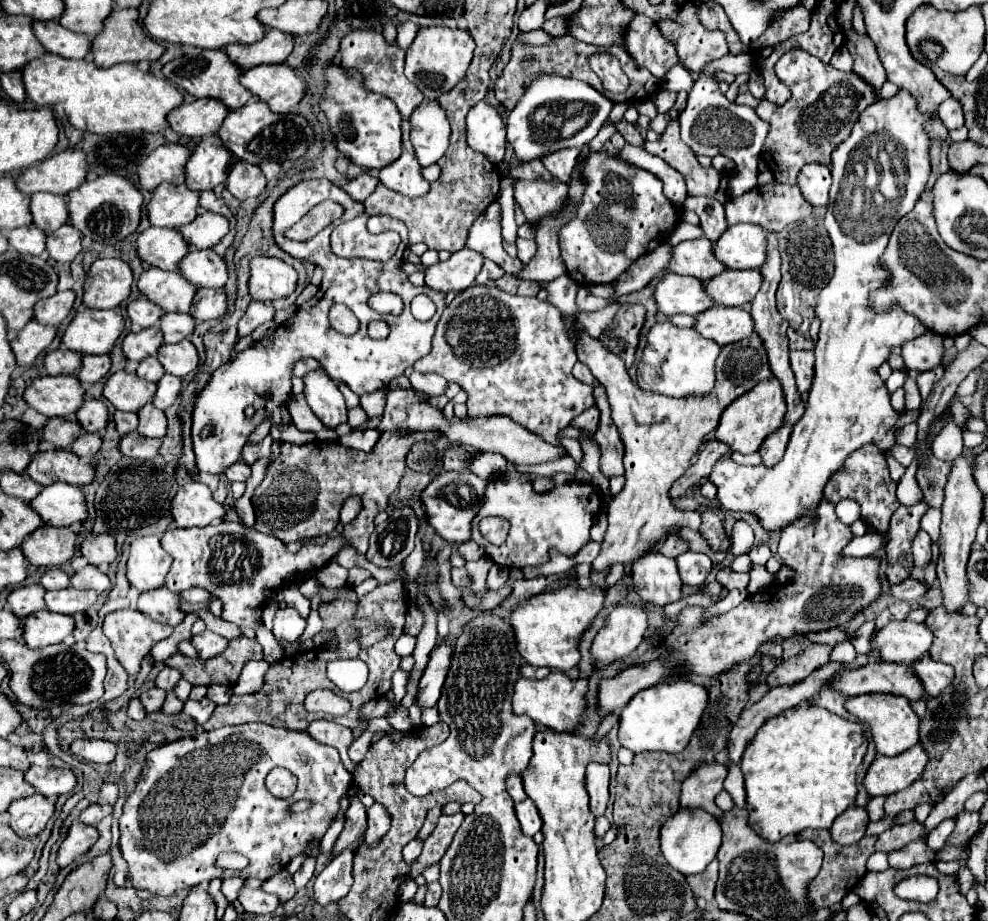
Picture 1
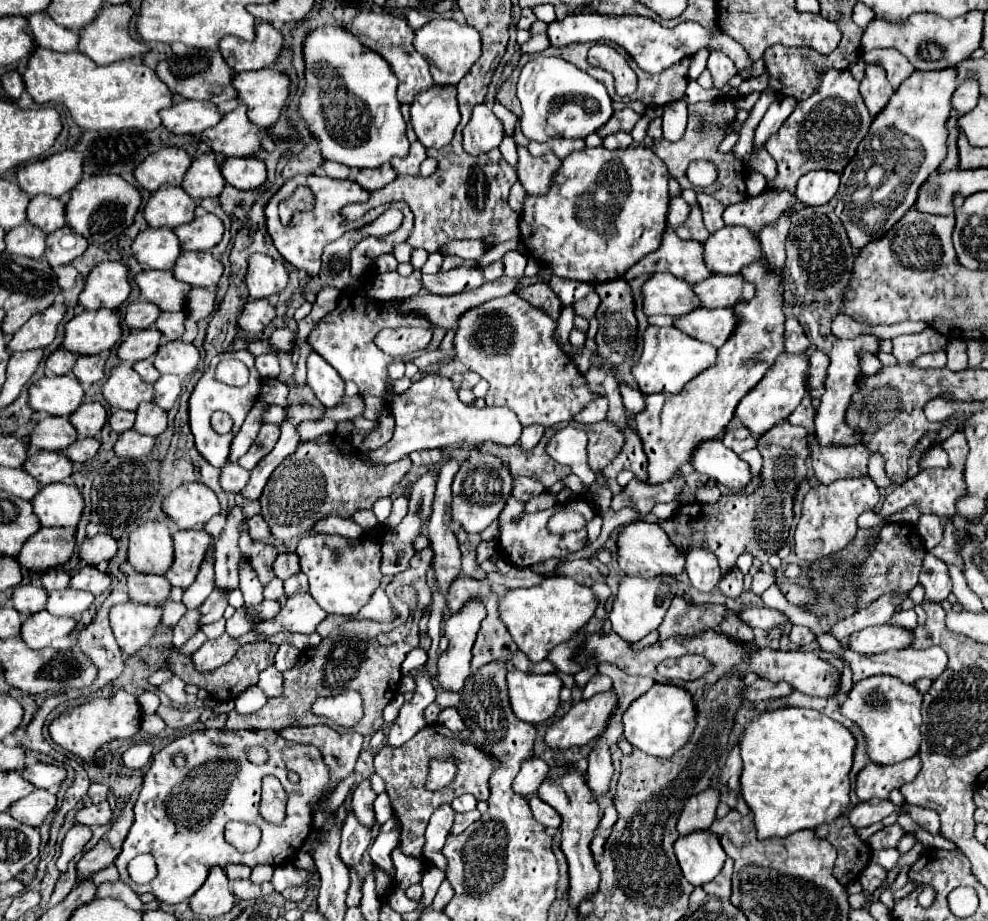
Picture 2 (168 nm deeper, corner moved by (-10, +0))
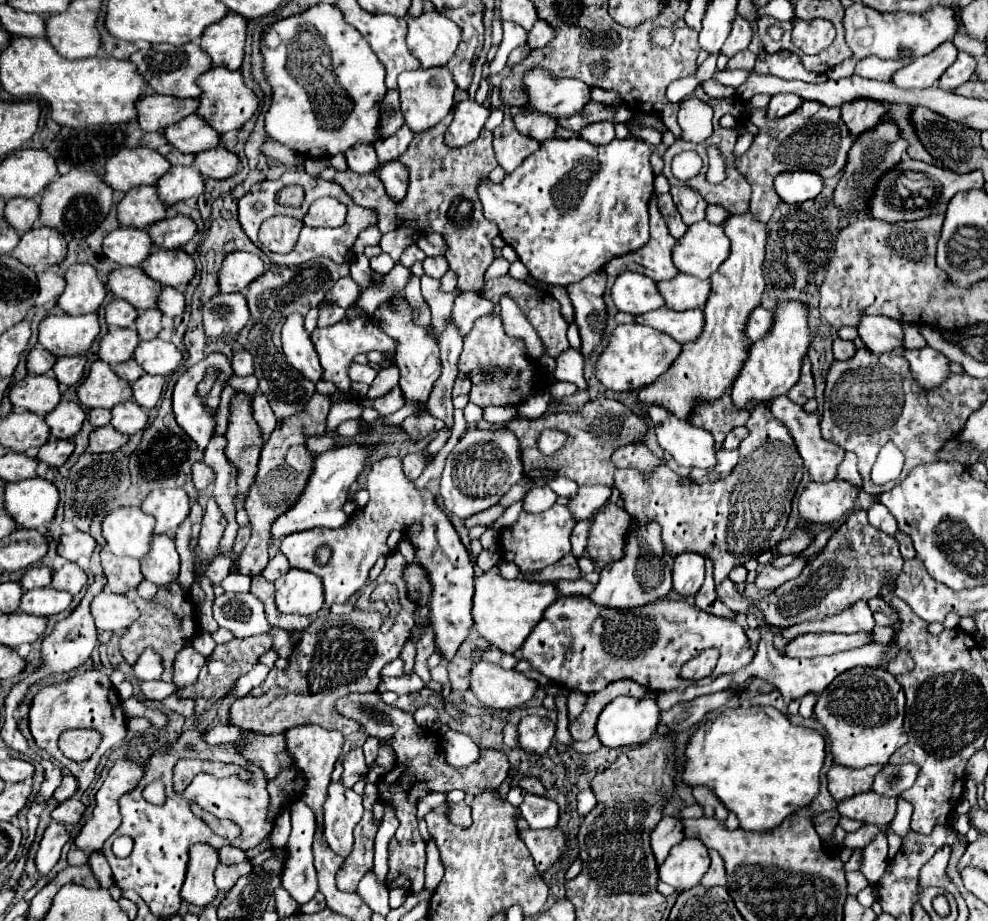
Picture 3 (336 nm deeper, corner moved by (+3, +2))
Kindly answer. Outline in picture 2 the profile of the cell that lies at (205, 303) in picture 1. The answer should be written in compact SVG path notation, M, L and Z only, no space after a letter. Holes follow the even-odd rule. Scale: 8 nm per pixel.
M194 287L188 291L188 297L186 297L188 319L200 321L200 319L208 317L212 311L214 311L214 291L212 289Z

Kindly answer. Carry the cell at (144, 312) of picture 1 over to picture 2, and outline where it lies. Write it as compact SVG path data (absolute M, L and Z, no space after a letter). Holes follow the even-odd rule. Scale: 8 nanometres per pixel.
M134 301L128 305L126 309L126 317L124 323L131 330L148 329L154 325L154 321L158 319L160 309L154 307L154 303L146 303L146 301Z

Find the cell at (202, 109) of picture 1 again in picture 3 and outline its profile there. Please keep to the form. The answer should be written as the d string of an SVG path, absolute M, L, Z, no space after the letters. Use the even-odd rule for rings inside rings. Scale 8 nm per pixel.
M145 95L141 101L137 101L137 121L143 131L165 131L167 125L195 113L197 103L197 99L179 99L171 95Z

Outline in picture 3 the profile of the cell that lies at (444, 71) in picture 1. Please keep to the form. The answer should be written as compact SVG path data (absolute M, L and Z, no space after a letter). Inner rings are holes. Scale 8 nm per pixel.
M427 11L407 23L407 47L421 61L421 69L445 67L461 43L461 27L437 11Z

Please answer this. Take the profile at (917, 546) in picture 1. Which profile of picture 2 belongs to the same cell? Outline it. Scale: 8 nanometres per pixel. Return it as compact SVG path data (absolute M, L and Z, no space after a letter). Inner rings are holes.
M926 553L924 557L918 583L924 587L924 601L930 603L942 603L952 593L952 581L946 563L932 553Z

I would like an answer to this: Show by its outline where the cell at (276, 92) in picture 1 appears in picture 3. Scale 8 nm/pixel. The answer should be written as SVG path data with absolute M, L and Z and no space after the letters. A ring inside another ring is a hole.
M215 67L215 69L209 69L205 75L201 75L197 79L197 85L203 91L199 97L197 113L219 133L241 129L243 123L247 123L259 109L259 97L245 85L241 71Z

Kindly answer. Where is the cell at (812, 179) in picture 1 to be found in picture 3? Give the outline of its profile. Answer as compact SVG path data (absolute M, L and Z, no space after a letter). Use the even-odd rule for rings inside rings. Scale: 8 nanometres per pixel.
M789 171L775 177L775 191L785 203L803 203L815 199L823 189L823 179L809 171Z

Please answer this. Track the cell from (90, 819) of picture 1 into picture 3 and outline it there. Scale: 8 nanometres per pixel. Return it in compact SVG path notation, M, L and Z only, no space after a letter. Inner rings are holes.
M71 797L71 799L63 801L63 803L59 803L59 805L53 809L51 817L53 817L57 823L63 823L63 825L75 825L75 823L79 823L79 819L83 817L85 809L87 809L87 807L83 805L83 801L81 801L79 797Z

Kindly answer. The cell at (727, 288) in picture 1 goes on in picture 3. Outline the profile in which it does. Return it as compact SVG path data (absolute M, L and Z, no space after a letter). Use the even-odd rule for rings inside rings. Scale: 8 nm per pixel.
M681 273L671 281L657 283L657 287L665 297L665 307L675 311L687 311L695 307L699 309L705 307L705 301L709 299L709 291L711 291L711 281Z

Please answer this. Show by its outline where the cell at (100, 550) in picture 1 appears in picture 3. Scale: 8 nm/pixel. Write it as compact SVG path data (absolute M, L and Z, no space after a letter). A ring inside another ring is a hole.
M75 531L71 535L61 535L57 553L67 561L77 561L79 557L91 557L95 551L95 539L89 533Z

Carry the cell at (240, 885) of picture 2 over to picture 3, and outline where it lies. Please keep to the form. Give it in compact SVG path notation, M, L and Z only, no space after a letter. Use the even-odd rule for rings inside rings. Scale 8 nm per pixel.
M243 861L239 865L231 865L231 867L217 865L217 869L215 869L215 885L217 885L217 889L219 891L229 891L239 881L239 877L249 875L251 869L253 867L251 867L249 861Z

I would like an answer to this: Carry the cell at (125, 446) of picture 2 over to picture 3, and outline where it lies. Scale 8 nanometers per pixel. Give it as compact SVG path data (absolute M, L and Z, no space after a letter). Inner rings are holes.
M107 425L107 427L95 429L89 435L89 449L95 451L95 453L115 453L127 441L129 441L129 437L125 437L123 433L117 433L111 425Z

